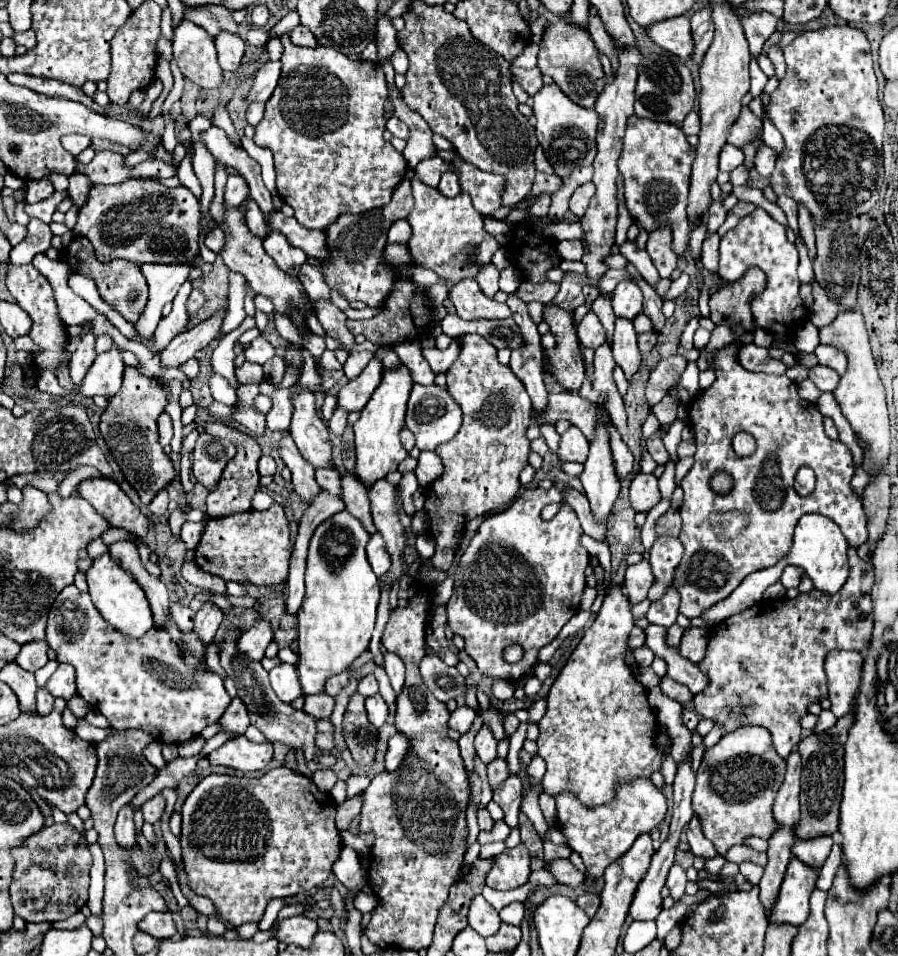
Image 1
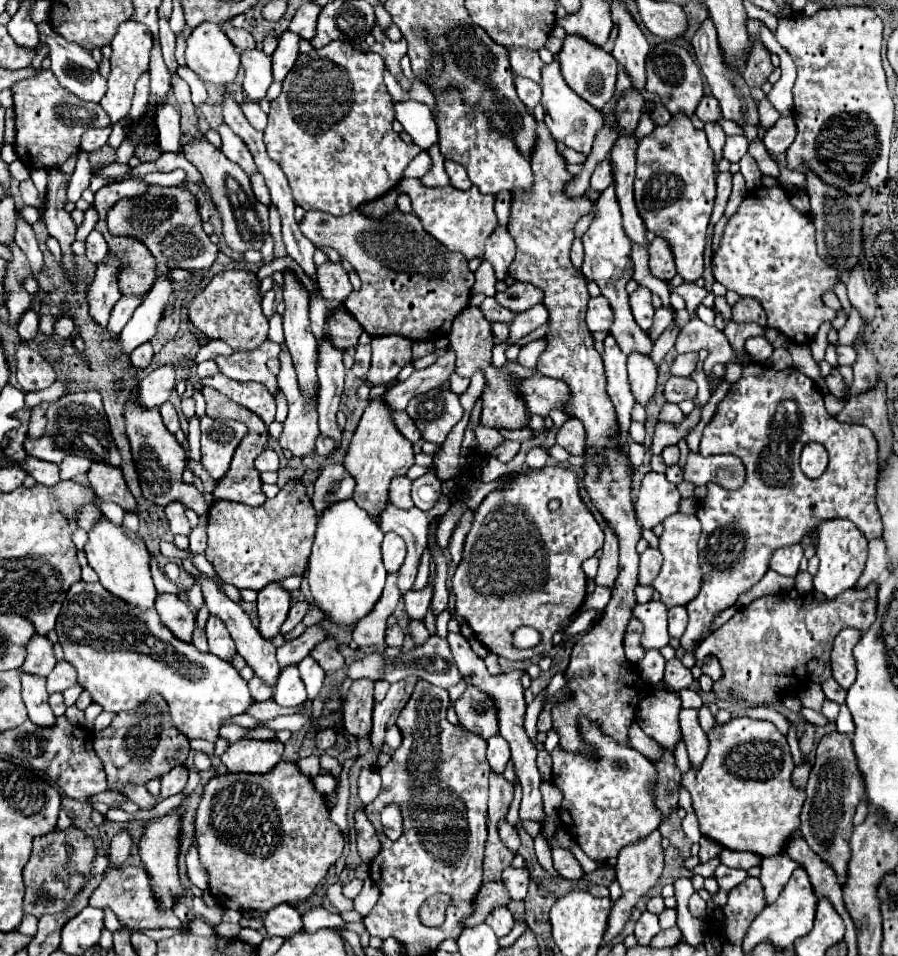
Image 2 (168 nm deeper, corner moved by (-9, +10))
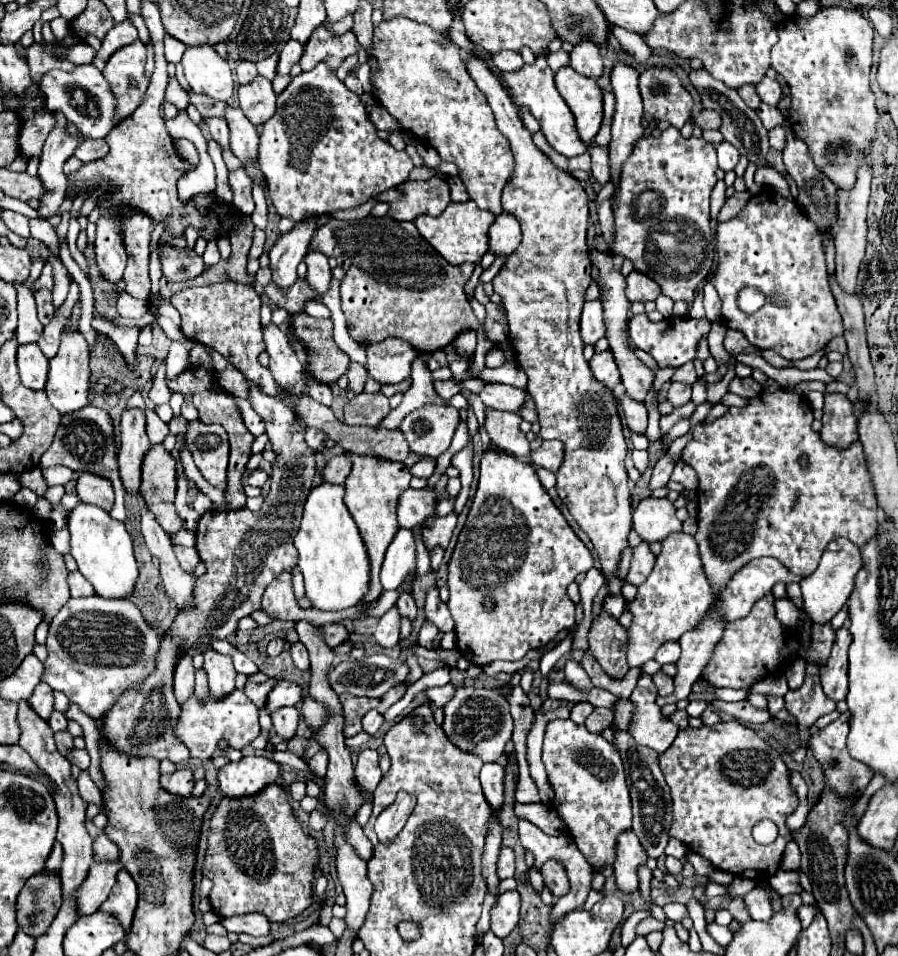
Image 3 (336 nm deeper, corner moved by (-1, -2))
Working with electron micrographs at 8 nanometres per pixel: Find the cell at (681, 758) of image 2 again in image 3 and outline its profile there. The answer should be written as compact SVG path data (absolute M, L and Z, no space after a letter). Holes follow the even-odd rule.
M643 673L639 677L637 687L631 693L631 701L637 705L637 711L633 713L629 731L639 745L663 753L675 741L679 729L671 725L671 721L665 721L661 717L661 707L655 705L655 697L657 697L657 689L653 677Z

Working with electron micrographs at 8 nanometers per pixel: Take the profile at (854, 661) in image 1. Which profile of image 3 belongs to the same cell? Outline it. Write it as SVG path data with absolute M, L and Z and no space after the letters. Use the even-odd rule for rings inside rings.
M841 627L837 631L831 657L821 665L821 687L827 697L833 701L843 701L848 693L848 649L851 645L851 633Z

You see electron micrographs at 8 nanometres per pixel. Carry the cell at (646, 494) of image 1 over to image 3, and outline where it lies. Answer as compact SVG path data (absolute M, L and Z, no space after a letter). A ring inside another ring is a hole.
M647 497L641 499L633 511L633 529L643 541L651 543L663 541L671 531L681 531L681 521L675 517L671 501L665 497Z

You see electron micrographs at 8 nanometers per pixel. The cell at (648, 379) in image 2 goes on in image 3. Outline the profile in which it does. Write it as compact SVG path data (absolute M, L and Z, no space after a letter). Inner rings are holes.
M623 393L621 397L617 397L627 421L627 427L635 433L645 433L647 429L647 409L643 403L639 401L631 401L631 397L627 397L627 393Z

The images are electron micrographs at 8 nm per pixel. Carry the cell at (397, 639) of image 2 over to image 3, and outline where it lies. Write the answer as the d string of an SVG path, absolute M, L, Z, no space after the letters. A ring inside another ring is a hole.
M393 607L389 609L381 619L379 619L379 625L375 629L375 641L385 647L385 649L393 649L397 643L399 643L399 611Z

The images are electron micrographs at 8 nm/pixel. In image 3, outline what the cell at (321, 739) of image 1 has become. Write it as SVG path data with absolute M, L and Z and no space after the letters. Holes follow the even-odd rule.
M325 751L315 753L315 755L309 759L309 767L311 767L311 771L313 771L317 777L325 777L325 771L327 771L327 753L325 753Z

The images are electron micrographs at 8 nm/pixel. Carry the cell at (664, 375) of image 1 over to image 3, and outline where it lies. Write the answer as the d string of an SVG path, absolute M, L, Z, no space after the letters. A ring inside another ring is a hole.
M687 363L687 365L681 365L679 369L675 369L671 381L681 381L681 383L687 383L687 385L693 385L697 381L697 373L695 373L693 363Z

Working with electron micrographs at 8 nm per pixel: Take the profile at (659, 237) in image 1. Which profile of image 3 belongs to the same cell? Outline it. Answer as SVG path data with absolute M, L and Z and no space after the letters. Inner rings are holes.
M631 271L627 275L627 299L629 301L655 301L661 293L659 285L655 285L655 281L651 281L651 277L647 277L645 273L637 273Z

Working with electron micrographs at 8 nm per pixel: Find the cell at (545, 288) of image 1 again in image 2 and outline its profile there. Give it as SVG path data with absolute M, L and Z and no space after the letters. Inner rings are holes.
M513 283L503 293L495 295L495 301L513 313L523 313L533 305L541 303L541 299L543 293L535 289L531 283Z

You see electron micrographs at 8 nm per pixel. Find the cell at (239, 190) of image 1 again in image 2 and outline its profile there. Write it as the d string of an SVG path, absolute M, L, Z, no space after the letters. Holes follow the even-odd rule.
M221 123L217 131L219 131L221 139L223 139L223 147L221 147L221 151L225 153L225 157L231 159L233 163L241 165L243 171L247 171L249 175L251 175L253 171L257 171L257 169L255 169L255 163L251 161L251 153L249 153L249 149L243 145L241 137L237 137L225 123Z

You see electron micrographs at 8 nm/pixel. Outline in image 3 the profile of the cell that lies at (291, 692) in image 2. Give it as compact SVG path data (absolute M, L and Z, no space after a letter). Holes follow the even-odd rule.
M287 707L287 709L277 709L275 713L271 713L273 719L273 727L281 737L293 737L297 723L299 723L299 711L297 707Z

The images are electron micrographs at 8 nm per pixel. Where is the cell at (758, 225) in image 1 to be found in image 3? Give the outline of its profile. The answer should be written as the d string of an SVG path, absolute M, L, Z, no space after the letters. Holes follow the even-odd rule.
M761 191L761 193L753 195L753 197L749 199L749 203L743 207L743 211L741 211L737 217L733 217L733 219L729 219L727 223L721 223L721 225L717 227L715 241L717 241L717 257L719 257L719 259L717 259L713 277L711 277L711 285L717 289L717 293L719 293L719 297L721 297L721 303L723 303L723 321L725 321L725 325L727 325L729 329L739 329L739 331L743 331L745 337L749 339L749 343L753 343L755 347L773 349L773 351L777 351L781 357L785 357L785 359L789 359L789 361L793 361L793 359L803 359L803 357L807 357L807 355L813 355L817 349L825 347L833 337L843 335L843 321L841 321L841 317L839 317L839 311L837 311L833 293L831 293L831 289L829 289L829 277L827 277L827 269L825 269L825 251L823 251L821 235L817 233L815 225L805 217L803 209L797 205L795 199L785 199L785 197L777 195L775 191ZM743 287L757 287L757 289L765 295L767 305L763 305L759 311L755 311L755 313L751 313L751 315L749 315L749 313L743 313L743 311L739 309L739 305L737 305L737 297L739 297L739 291L741 291Z

